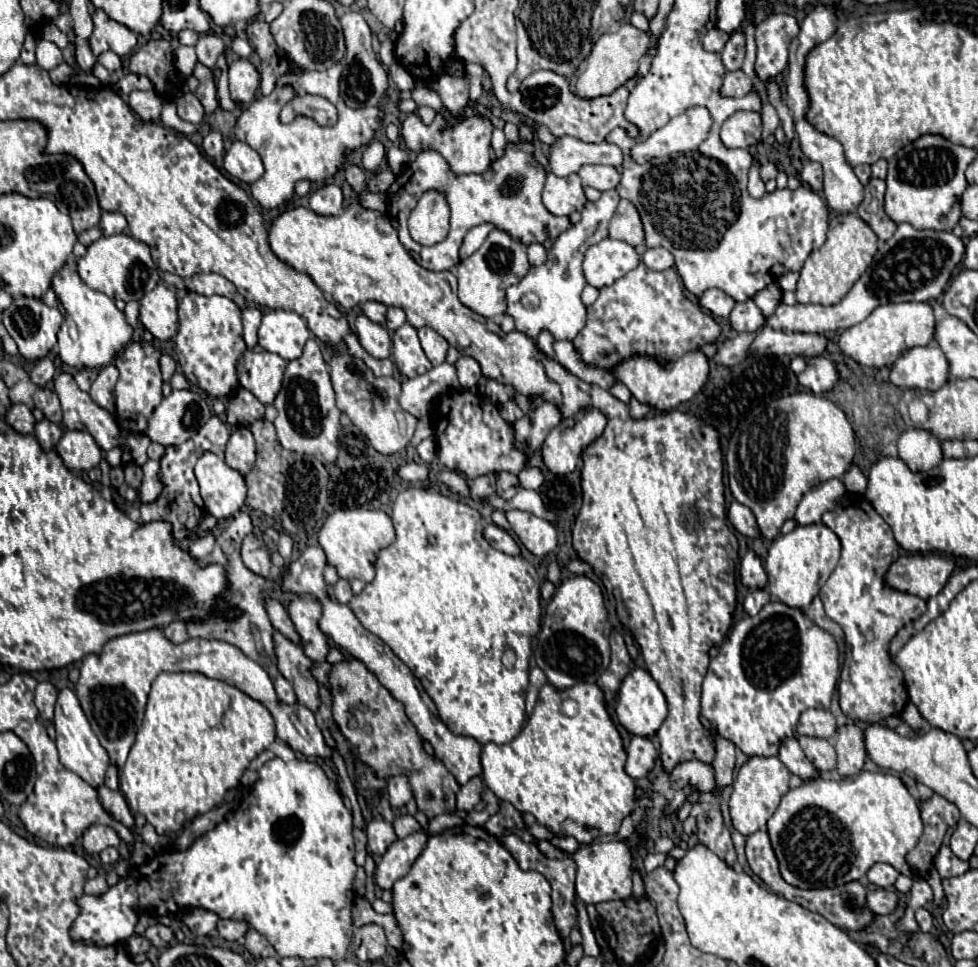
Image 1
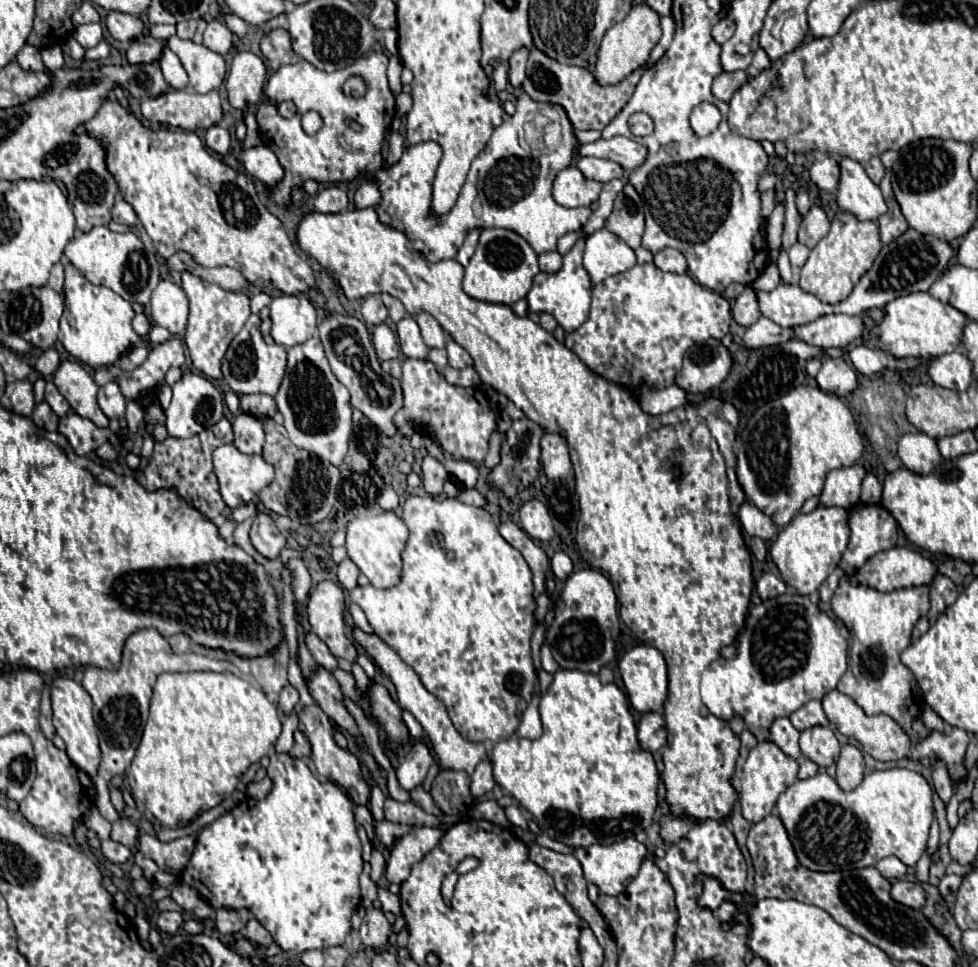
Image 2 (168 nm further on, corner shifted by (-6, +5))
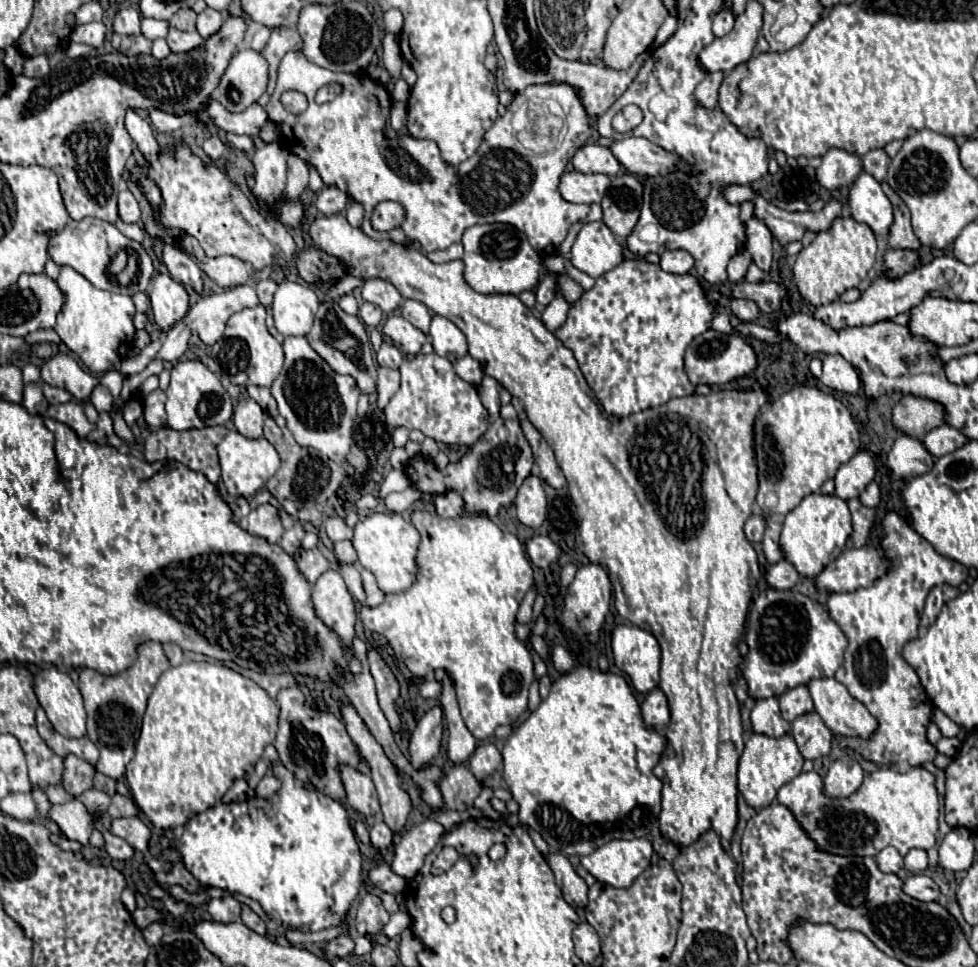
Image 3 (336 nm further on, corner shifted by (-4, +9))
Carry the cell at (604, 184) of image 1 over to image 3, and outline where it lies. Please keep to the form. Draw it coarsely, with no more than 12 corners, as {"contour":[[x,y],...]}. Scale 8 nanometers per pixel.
{"contour":[[583,145],[573,155],[579,173],[615,177],[621,169],[609,147]]}

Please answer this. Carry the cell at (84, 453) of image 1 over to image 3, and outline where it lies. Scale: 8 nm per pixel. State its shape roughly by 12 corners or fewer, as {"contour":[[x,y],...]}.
{"contour":[[69,401],[49,405],[47,417],[69,425],[87,437],[95,425],[87,421],[83,405]]}

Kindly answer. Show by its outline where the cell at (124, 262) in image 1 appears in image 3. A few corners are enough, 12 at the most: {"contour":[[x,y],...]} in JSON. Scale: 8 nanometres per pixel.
{"contour":[[69,219],[49,237],[49,257],[95,287],[117,291],[107,265],[119,249],[137,253],[131,293],[145,291],[153,263],[115,225]]}

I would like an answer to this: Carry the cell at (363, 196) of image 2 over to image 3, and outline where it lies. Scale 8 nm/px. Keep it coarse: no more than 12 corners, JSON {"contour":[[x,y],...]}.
{"contour":[[351,203],[345,217],[353,227],[363,221],[363,207]]}

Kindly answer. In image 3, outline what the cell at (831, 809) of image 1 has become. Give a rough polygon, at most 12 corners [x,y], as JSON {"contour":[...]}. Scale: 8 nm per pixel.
{"contour":[[881,767],[847,799],[807,771],[777,799],[827,853],[937,841],[925,767]]}

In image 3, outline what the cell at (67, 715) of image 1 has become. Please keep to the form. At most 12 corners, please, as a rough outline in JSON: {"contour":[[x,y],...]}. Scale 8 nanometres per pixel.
{"contour":[[55,667],[33,675],[51,725],[75,739],[87,733],[83,697]]}

